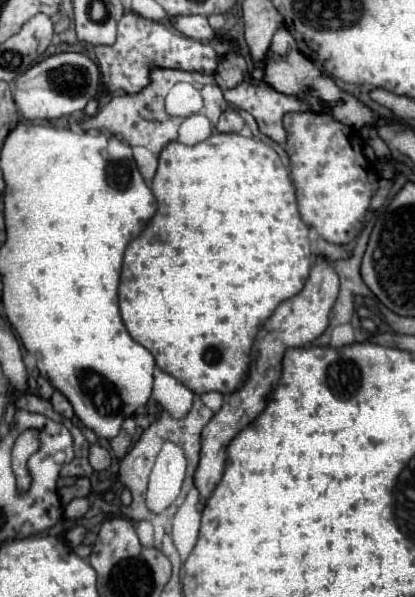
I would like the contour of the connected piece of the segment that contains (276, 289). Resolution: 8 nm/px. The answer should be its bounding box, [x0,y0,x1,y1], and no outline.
[119,134,311,394]

